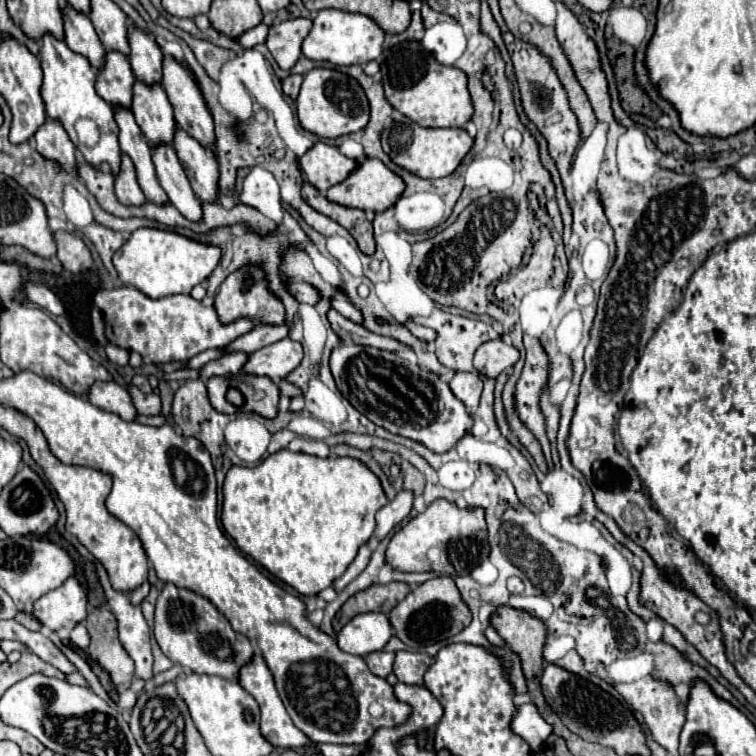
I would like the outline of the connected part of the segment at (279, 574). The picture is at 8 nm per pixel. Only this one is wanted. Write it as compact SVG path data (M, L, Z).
M281 449L261 461L257 467L231 467L223 483L221 521L237 547L261 563L271 575L291 585L301 595L317 595L341 577L355 559L357 549L369 541L375 531L375 513L389 499L379 477L353 457L315 457Z

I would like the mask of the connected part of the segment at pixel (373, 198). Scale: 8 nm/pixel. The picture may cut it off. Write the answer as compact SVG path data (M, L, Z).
M367 159L367 161L359 161L359 169L355 173L351 173L343 183L333 185L327 191L327 199L345 207L355 207L355 209L363 209L363 211L387 211L391 209L397 199L403 195L405 191L405 181L393 173L385 163L381 163L379 159Z

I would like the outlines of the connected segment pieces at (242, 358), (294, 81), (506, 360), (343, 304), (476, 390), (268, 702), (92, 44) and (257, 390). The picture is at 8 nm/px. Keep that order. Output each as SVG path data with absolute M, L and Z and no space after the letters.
M227 353L217 361L209 361L201 369L201 377L209 379L213 375L235 375L235 373L239 373L243 369L247 359L249 359L247 353Z
M291 73L287 79L283 79L283 91L285 91L291 99L297 99L299 89L301 89L301 81L303 81L303 75Z
M501 339L483 343L475 353L475 369L487 377L497 377L505 369L513 367L517 361L519 351L513 345L503 343Z
M337 295L331 303L343 317L351 319L351 321L357 321L357 323L363 323L363 313L345 297L345 295Z
M455 373L455 377L449 381L449 387L453 395L467 405L467 409L473 411L479 405L479 397L481 397L479 373Z
M255 651L255 655L251 657L251 661L239 669L237 681L241 683L241 687L243 687L245 691L249 691L249 693L257 699L257 703L259 703L259 707L261 707L261 733L263 733L263 737L265 737L267 741L271 741L275 747L285 747L285 749L297 749L297 747L309 747L309 745L313 745L313 743L305 737L305 733L301 733L301 731L293 725L293 721L291 721L291 717L289 717L287 709L283 707L281 697L279 697L279 693L277 693L273 675L271 675L271 671L267 669L267 665L265 665L265 661L263 661L263 657L261 657L259 651Z
M61 1L61 13L63 13L63 23L65 23L65 43L69 49L75 53L81 53L89 59L89 63L99 69L103 65L105 49L85 13L77 13L71 5L65 5Z
M235 375L235 387L243 393L241 411L259 413L273 419L279 411L279 387L269 377Z

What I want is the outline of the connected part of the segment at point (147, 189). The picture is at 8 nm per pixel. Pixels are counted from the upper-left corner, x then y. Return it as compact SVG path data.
M115 109L113 113L115 113L117 127L119 127L119 145L133 159L133 165L137 169L137 181L145 197L159 205L165 203L167 195L155 177L155 167L151 161L151 147L145 141L145 137L141 137L141 129L137 129L137 123L133 121L133 113L129 109Z

